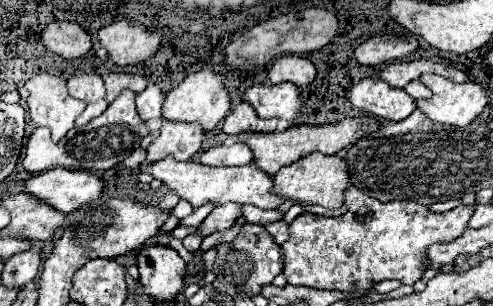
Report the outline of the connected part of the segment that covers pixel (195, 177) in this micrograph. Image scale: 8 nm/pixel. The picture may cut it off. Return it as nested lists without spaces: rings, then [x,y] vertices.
[[[166,158],[166,160],[158,160],[154,164],[140,164],[140,172],[152,174],[154,178],[162,180],[168,188],[176,190],[180,198],[188,200],[194,208],[202,206],[202,204],[226,204],[226,202],[236,202],[236,204],[252,204],[258,206],[262,210],[274,210],[278,208],[284,198],[276,196],[272,192],[272,176],[268,176],[266,172],[258,170],[256,166],[232,166],[232,168],[212,168],[212,166],[204,166],[196,160],[188,160],[188,162],[178,162],[174,158]]]

